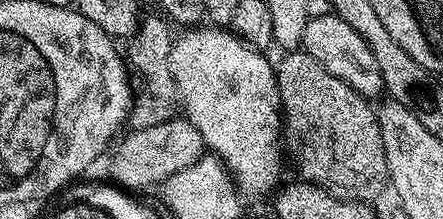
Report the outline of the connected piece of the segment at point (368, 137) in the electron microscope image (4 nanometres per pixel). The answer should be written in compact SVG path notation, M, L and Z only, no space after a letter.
M300 49L282 56L284 59L277 63L277 78L279 81L279 106L281 108L281 143L285 148L285 155L295 162L295 167L299 170L298 178L304 183L315 183L319 187L330 191L332 195L336 195L338 199L353 199L356 201L374 200L374 195L389 183L387 174L387 162L385 161L385 145L381 141L381 129L378 128L378 117L376 108L370 107L368 100L362 95L358 95L349 85L345 85L345 81L341 81L337 77L333 77L333 73L329 73L329 69L325 69L325 65L321 65L321 61L313 61L313 57L309 57L307 52Z

